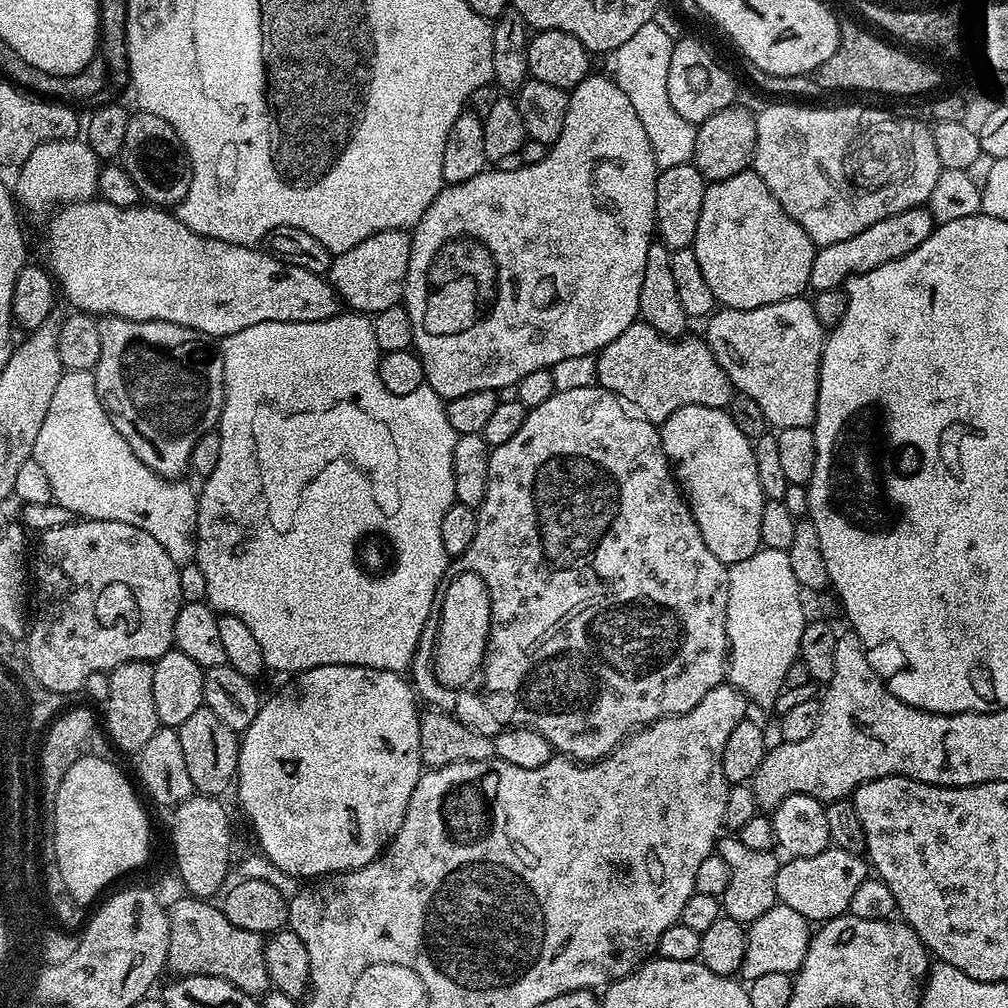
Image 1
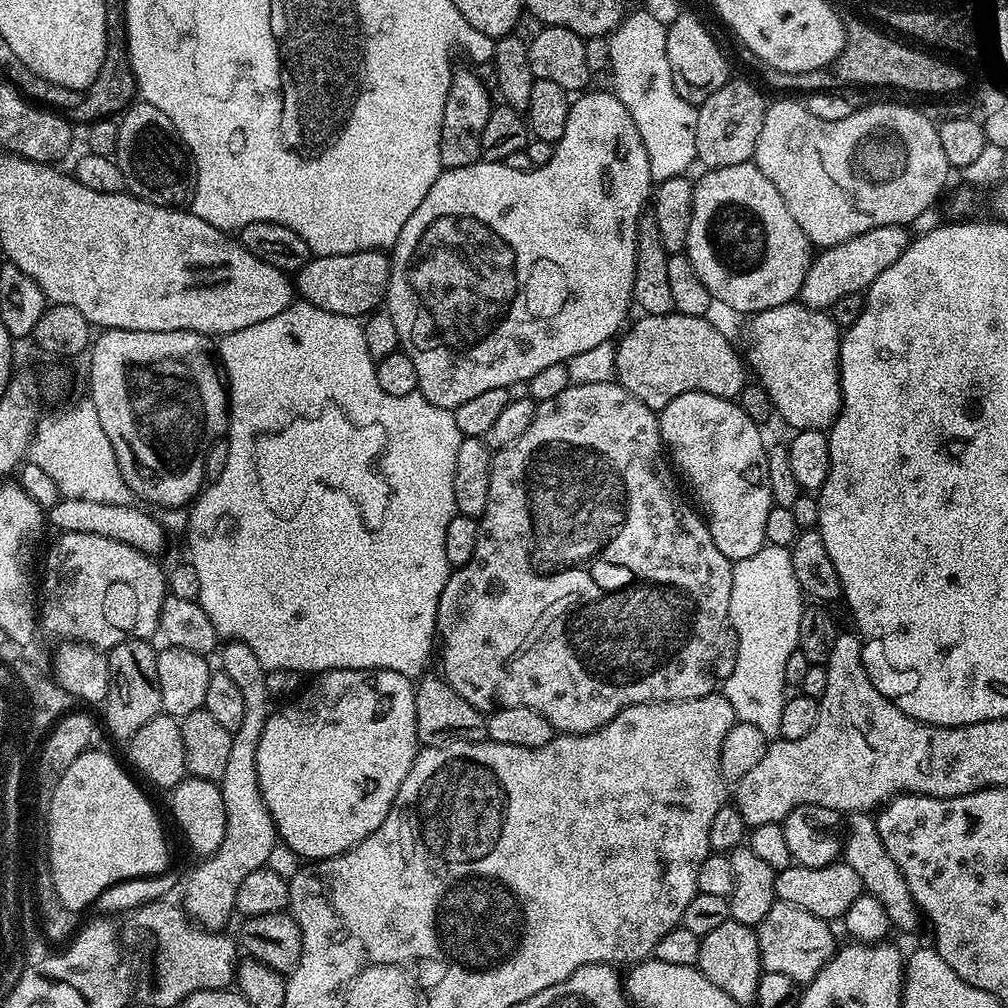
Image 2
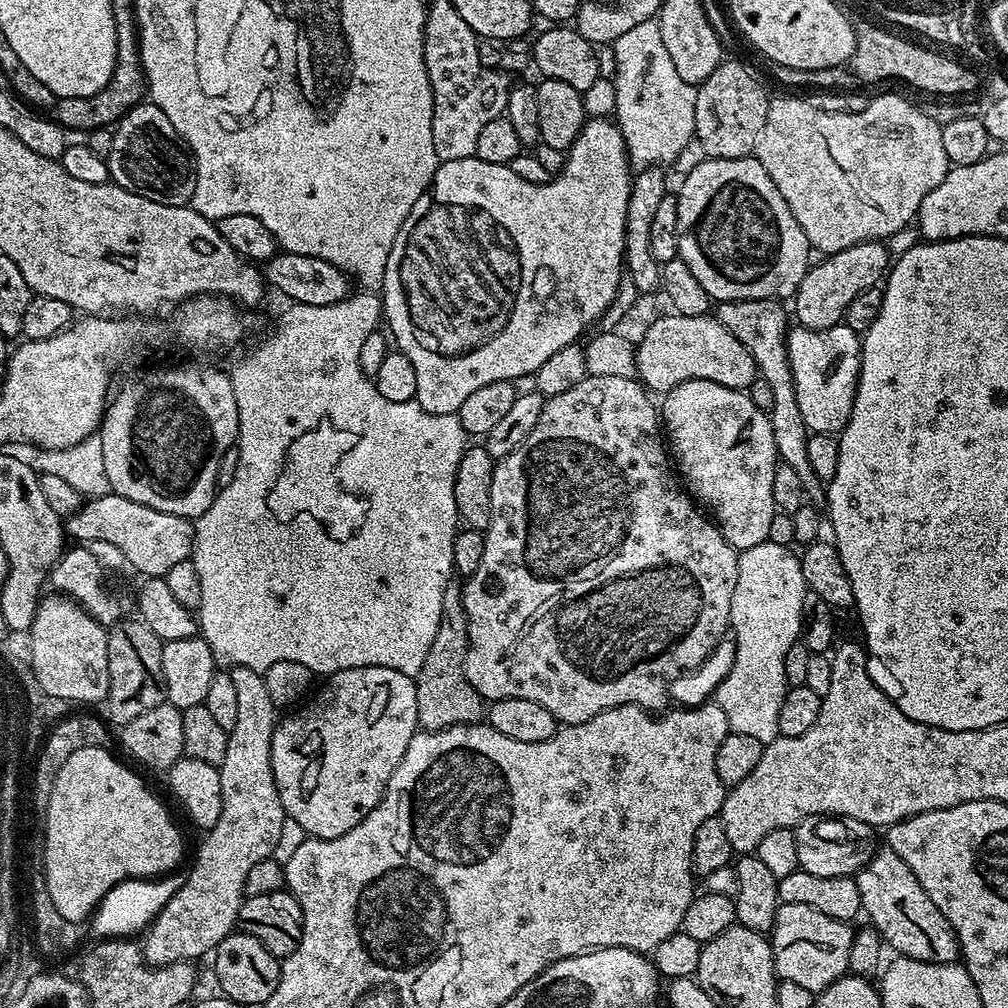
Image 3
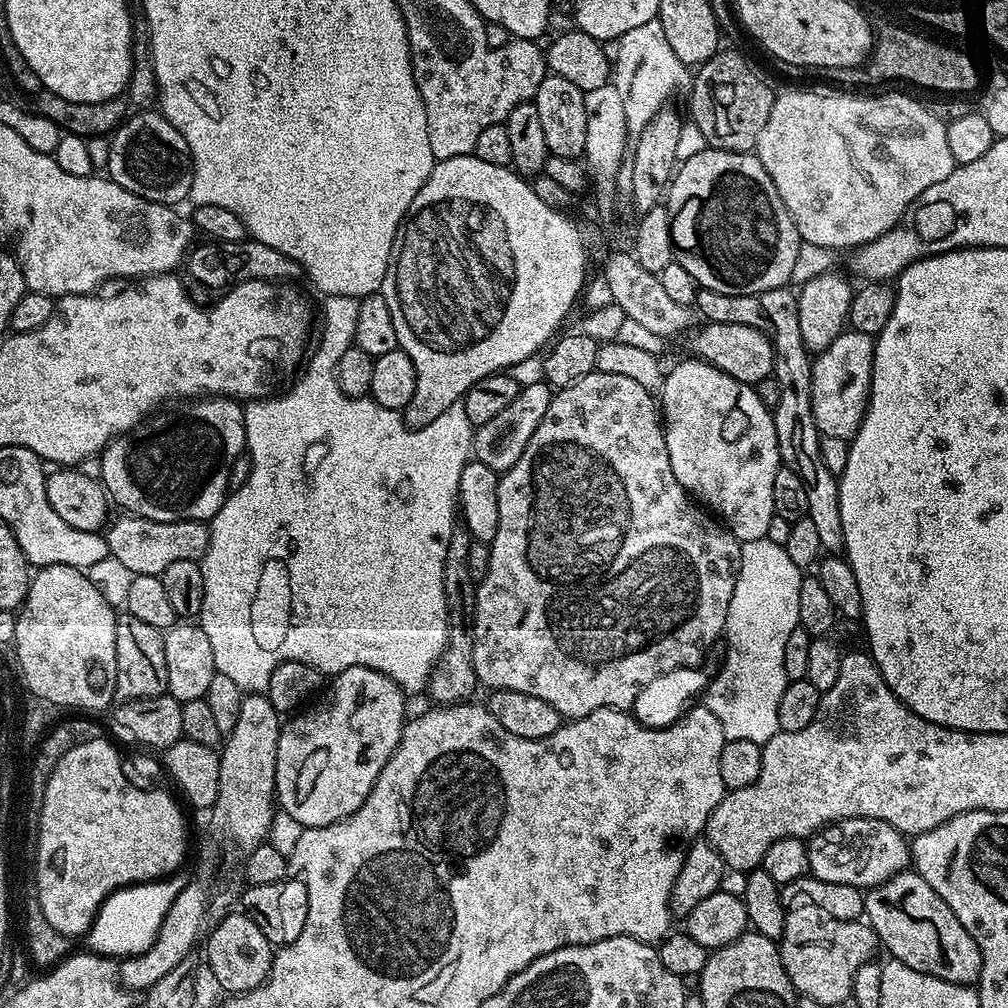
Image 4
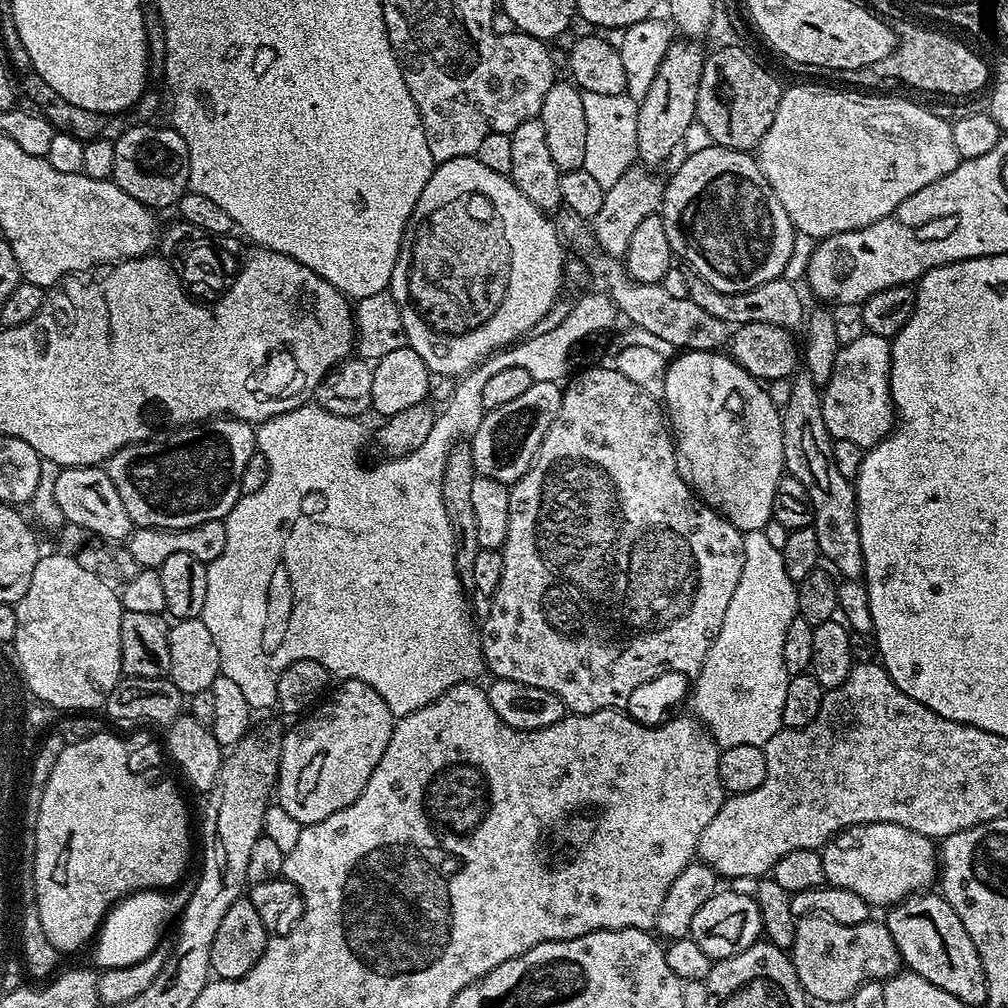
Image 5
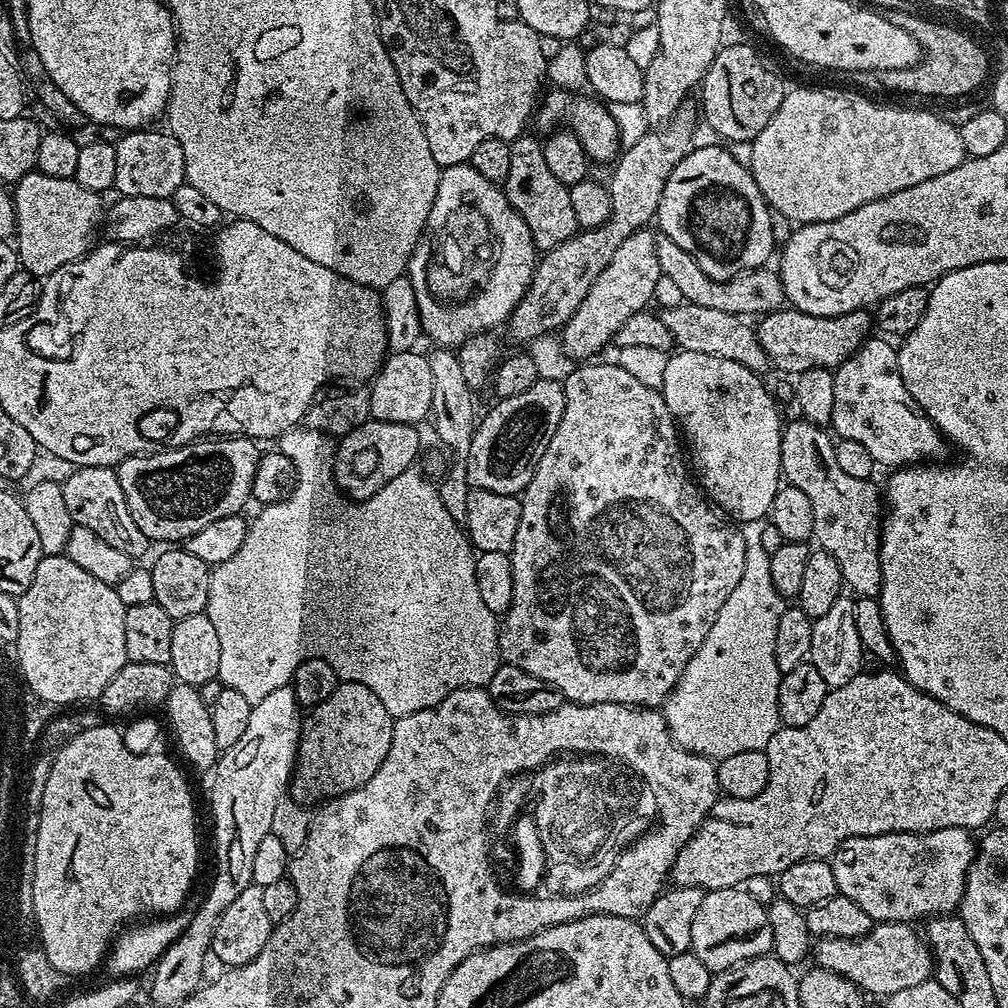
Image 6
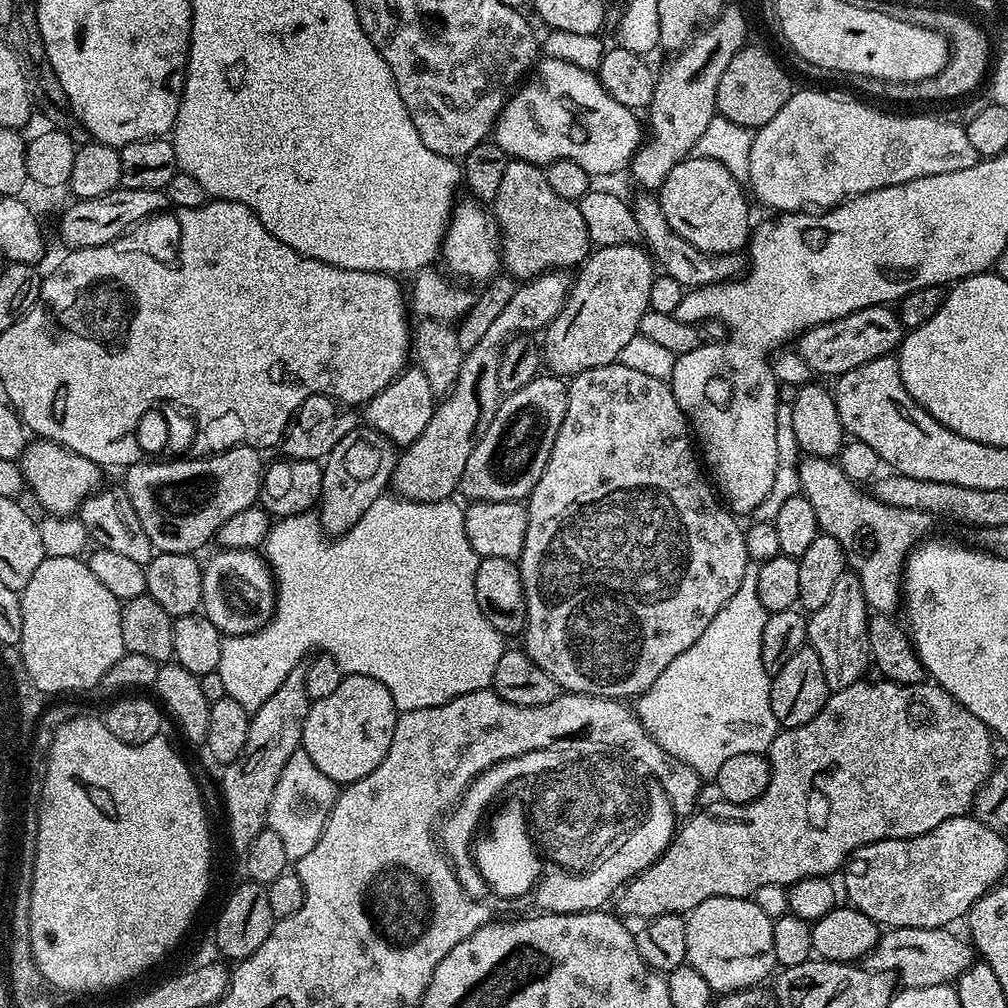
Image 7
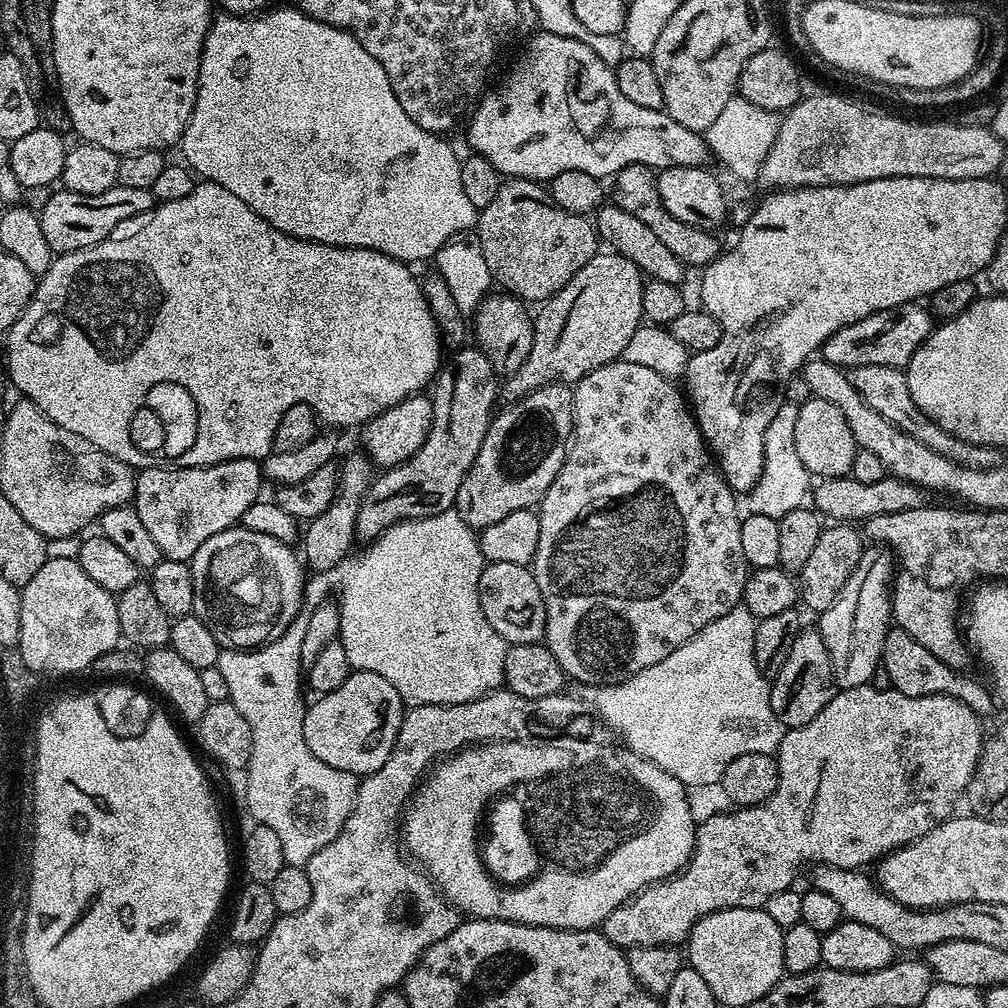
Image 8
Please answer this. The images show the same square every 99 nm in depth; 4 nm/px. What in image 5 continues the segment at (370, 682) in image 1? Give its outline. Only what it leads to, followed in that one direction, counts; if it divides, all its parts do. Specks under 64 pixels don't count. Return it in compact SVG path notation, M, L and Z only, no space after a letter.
M346 680L337 683L337 685L336 693L334 693L334 688L334 691L327 697L327 699L323 702L317 703L315 707L313 707L303 718L297 719L295 723L293 723L297 724L294 725L288 733L285 734L284 732L282 739L279 741L279 779L275 784L274 792L278 797L278 802L286 810L286 814L290 814L290 818L294 818L301 826L313 824L314 822L322 822L322 818L330 818L330 814L334 814L338 810L342 810L346 806L350 806L350 802L354 802L354 798L358 798L358 794L362 794L362 790L366 786L366 782L370 782L370 774L374 774L374 766L378 766L378 762L382 762L382 754L386 754L386 746L390 742L390 734L392 733L394 717L390 710L390 706L386 706L386 702L382 698L382 694L378 694L378 690L374 690L370 686L366 686L360 680Z

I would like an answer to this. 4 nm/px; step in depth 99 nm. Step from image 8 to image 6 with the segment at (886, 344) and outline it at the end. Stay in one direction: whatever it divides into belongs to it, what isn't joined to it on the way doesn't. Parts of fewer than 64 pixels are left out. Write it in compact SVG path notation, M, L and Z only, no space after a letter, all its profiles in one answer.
M785 306L767 313L761 320L764 321L755 325L756 337L762 342L762 350L768 355L771 367L776 367L780 374L799 374L811 368L835 370L874 332L873 313L863 308L841 316L815 316Z

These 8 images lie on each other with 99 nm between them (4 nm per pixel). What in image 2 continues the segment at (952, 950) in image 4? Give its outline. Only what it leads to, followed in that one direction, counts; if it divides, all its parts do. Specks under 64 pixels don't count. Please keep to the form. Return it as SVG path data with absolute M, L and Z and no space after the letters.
M850 812L847 813L848 833L842 836L842 860L858 873L858 878L863 891L867 895L878 898L882 906L886 906L886 914L890 918L893 929L901 928L904 932L912 932L916 923L921 923L922 917L917 908L914 898L910 894L910 886L906 886L906 878L902 870L886 854L886 846L882 846L882 838L878 838L876 829L876 818L872 812Z

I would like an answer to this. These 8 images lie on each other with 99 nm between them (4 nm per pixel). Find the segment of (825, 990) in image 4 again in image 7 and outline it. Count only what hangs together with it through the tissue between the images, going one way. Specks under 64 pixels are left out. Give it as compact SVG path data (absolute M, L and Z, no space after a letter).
M951 927L890 928L881 935L874 950L866 957L874 972L893 973L905 988L925 988L952 984L974 962L974 948L963 935L955 936Z

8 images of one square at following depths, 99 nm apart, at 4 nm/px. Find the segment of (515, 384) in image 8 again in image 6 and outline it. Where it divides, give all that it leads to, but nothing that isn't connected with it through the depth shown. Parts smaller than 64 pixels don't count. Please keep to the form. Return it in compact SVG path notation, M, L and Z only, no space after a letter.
M640 228L618 250L610 264L598 274L594 286L590 286L590 294L582 298L582 306L574 310L574 314L564 323L558 339L563 344L564 352L572 361L588 362L604 347L611 345L615 332L632 314L647 309L653 303L654 286L661 276L658 266L657 233L648 228Z

